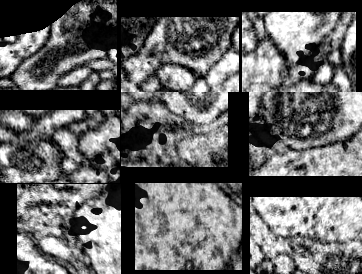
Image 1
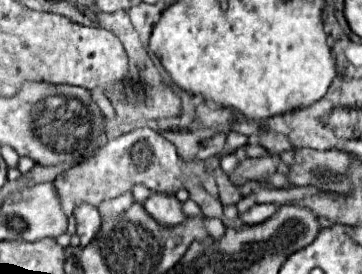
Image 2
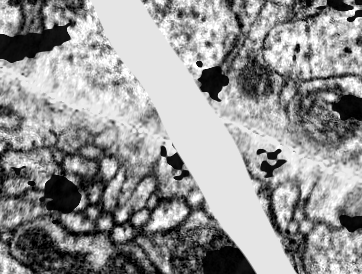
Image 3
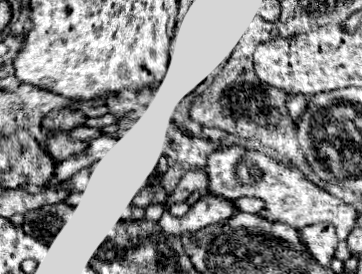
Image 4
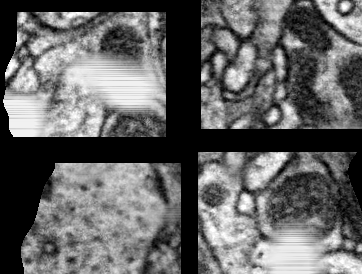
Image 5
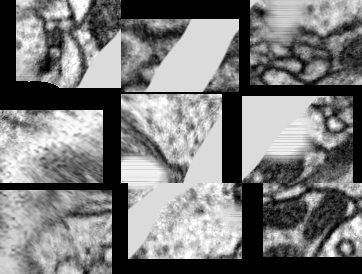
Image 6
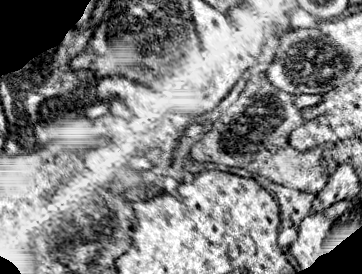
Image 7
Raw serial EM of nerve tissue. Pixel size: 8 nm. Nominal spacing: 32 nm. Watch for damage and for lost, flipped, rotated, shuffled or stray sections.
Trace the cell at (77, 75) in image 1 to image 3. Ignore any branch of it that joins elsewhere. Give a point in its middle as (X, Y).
(75, 221)

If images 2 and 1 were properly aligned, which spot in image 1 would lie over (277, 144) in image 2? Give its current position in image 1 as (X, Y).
(88, 176)

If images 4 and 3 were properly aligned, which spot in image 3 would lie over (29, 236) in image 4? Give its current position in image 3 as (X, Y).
(13, 258)

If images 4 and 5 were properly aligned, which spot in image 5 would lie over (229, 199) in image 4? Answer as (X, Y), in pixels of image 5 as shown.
(245, 185)

